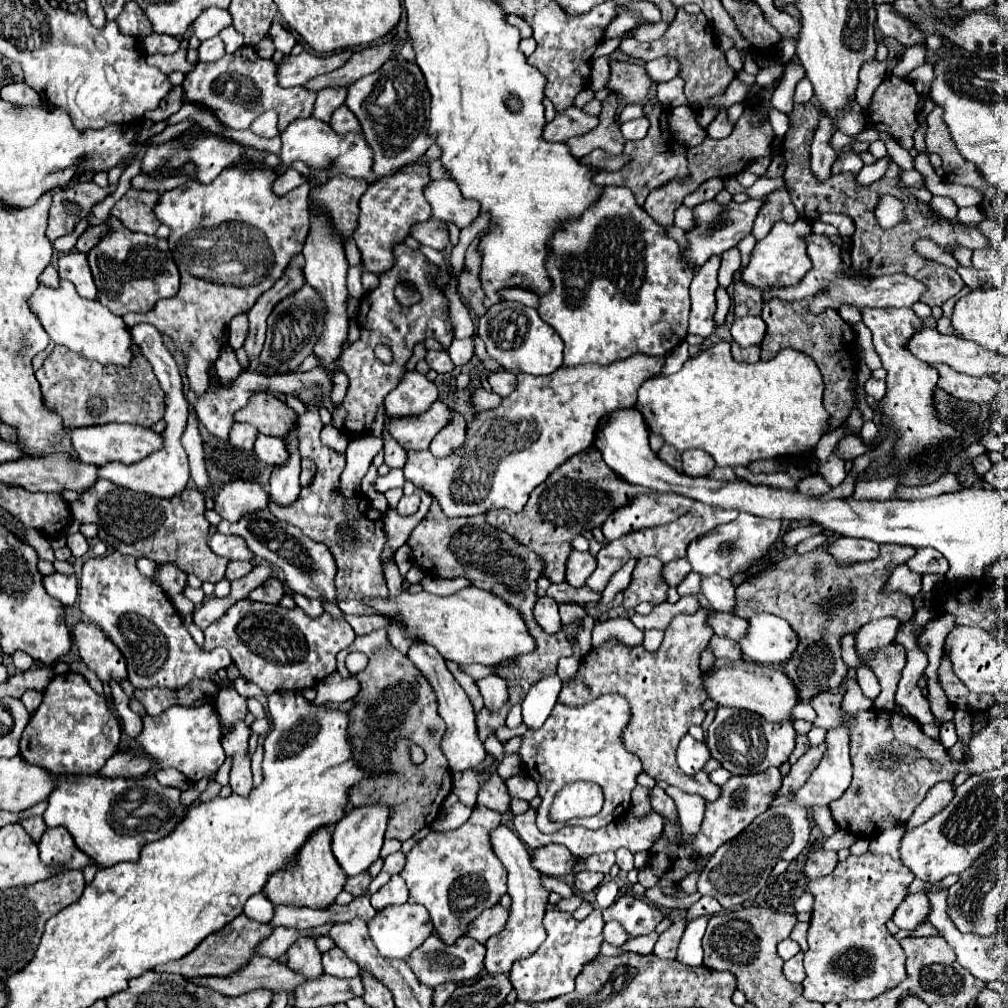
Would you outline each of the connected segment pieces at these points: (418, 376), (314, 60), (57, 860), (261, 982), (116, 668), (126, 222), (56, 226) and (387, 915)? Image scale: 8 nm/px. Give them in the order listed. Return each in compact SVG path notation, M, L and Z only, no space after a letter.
M405 373L399 385L385 397L387 415L419 415L437 401L437 387L423 373Z
M307 51L299 53L297 57L283 55L283 59L277 63L277 81L279 81L281 87L297 87L297 85L307 83L309 79L313 79L317 75L323 75L323 73L339 69L349 57L351 57L351 51L337 51L335 55L327 55L327 57L321 57L321 55L315 55L315 53L307 53Z
M63 827L47 829L43 833L39 841L39 857L47 867L61 867L65 871L93 865L93 859L75 847L69 831L63 831Z
M253 957L245 967L227 977L195 977L189 981L219 993L223 991L223 995L233 997L255 991L257 987L267 987L275 991L283 989L291 995L297 983L303 983L303 979L299 979L299 975L295 975L289 967L269 957Z
M77 623L71 633L81 659L91 671L97 673L103 683L109 683L109 679L121 681L127 677L123 653L97 625Z
M129 189L111 209L111 217L119 219L123 227L133 233L147 233L155 235L159 221L153 215L153 207L159 199L155 191L135 191Z
M93 181L75 183L67 191L55 191L49 209L49 227L47 227L49 241L73 233L75 225L87 217L91 207L103 201L107 195L109 191L101 189Z
M405 903L379 911L369 923L369 933L383 957L407 959L433 933L433 923L427 909Z

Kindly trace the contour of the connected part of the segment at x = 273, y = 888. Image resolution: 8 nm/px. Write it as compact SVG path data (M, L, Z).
M315 831L311 841L303 845L299 851L299 867L295 871L283 871L273 875L265 885L265 897L273 905L293 905L293 907L311 907L311 909L325 909L335 903L337 895L343 891L347 877L343 869L339 869L335 857L331 855L331 831Z

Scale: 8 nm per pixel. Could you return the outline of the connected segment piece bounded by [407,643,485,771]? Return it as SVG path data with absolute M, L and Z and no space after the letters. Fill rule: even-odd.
M413 643L407 657L413 661L413 665L419 671L423 671L423 675L427 677L427 681L431 683L431 687L433 687L433 691L437 695L439 717L447 725L447 731L445 731L443 741L441 741L441 749L443 749L443 753L445 753L445 757L449 761L451 771L467 771L467 769L479 765L485 759L485 747L483 747L483 741L479 741L479 737L477 737L473 705L471 705L467 693L463 691L463 687L455 681L455 677L447 669L445 659L435 651L435 647L427 647L423 643Z

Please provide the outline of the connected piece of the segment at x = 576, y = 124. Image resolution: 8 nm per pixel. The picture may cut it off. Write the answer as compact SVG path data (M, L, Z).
M567 107L565 111L557 113L551 123L543 127L543 139L547 141L567 141L569 137L583 135L591 129L595 129L595 123L599 123L597 117L583 113L579 107Z

